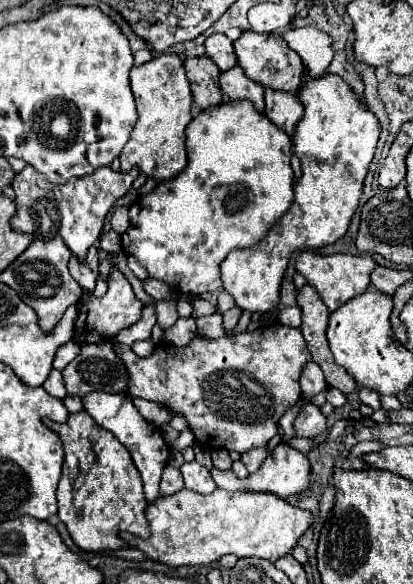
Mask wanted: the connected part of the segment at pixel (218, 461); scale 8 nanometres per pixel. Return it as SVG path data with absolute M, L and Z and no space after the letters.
M217 449L211 453L212 462L214 467L219 469L231 469L231 459L229 459L229 453L223 451L223 449Z

